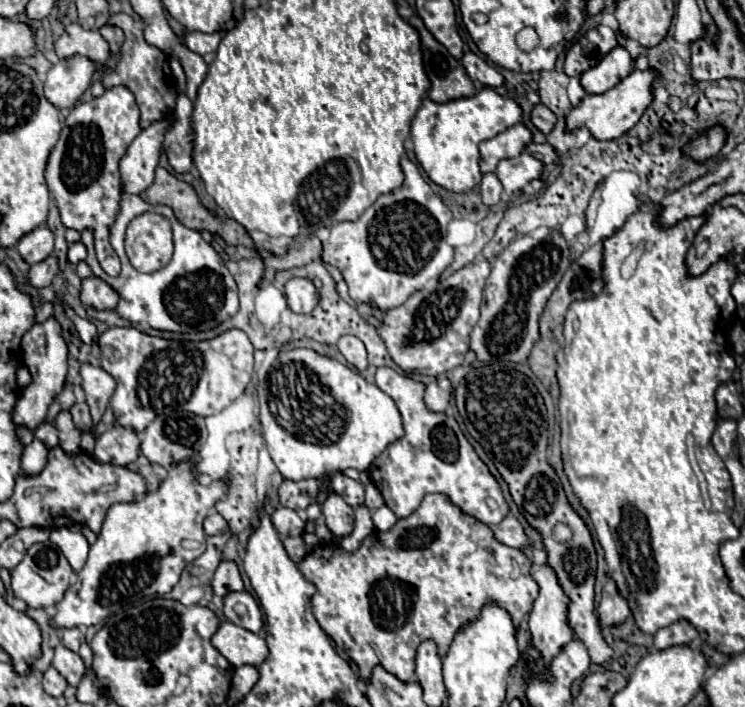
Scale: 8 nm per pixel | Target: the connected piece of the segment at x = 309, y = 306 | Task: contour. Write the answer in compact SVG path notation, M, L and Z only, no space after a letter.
M292 278L292 280L288 280L286 288L284 288L284 294L288 298L288 306L294 312L300 312L300 314L312 312L316 308L318 300L320 300L318 288L308 278Z

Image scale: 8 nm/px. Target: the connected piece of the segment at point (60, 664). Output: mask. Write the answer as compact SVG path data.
M62 644L56 646L56 654L54 654L54 660L52 660L52 666L54 666L70 684L80 682L82 676L84 676L84 672L86 672L82 658L80 658L76 652L64 648Z

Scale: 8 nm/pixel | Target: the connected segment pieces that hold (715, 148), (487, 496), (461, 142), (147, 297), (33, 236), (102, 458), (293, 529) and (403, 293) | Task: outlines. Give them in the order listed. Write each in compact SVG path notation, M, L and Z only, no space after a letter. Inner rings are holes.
M716 126L714 130L708 130L706 134L698 136L696 140L692 140L688 146L686 146L686 154L698 162L704 162L708 160L710 156L718 154L720 148L724 146L724 138L726 138L726 132L724 128Z
M378 368L376 386L396 402L404 420L404 436L392 442L368 470L372 484L382 492L386 506L396 518L408 518L420 506L424 494L444 492L466 514L488 526L496 526L508 514L508 504L498 482L478 458L456 420L446 414L428 412L422 400L424 384L392 368Z
M484 88L474 96L450 100L444 104L424 98L422 106L414 116L410 134L416 158L428 172L430 180L452 192L466 192L478 186L482 180L482 174L478 170L480 162L478 144L488 138L494 138L496 134L518 124L520 120L522 110L514 100L502 98L492 88Z
M122 194L116 222L110 226L110 244L122 260L122 272L118 278L108 276L100 268L100 264L96 260L96 252L94 252L94 232L92 230L82 232L82 244L88 248L86 264L92 268L92 274L96 278L110 284L114 288L114 292L120 296L116 312L120 318L124 318L128 322L146 320L154 330L188 334L188 332L212 330L238 312L238 288L236 288L236 282L234 282L232 274L228 272L224 260L220 258L220 254L208 242L202 240L198 230L190 230L190 228L182 226L176 220L174 212L164 204L154 206L154 204L144 202L136 194ZM144 210L164 210L164 216L170 218L170 222L172 222L174 240L176 240L176 256L172 256L168 266L164 266L162 270L158 270L154 274L138 272L130 264L126 250L124 250L126 226L132 218L140 216Z
M40 226L32 232L28 232L20 242L16 244L20 256L32 266L42 260L46 260L54 250L54 236L46 226Z
M114 426L112 430L104 432L96 440L94 448L94 460L102 464L116 464L116 466L128 466L132 464L140 454L140 442L134 430L124 430L122 426Z
M284 506L276 508L272 512L270 520L280 536L300 536L304 532L304 526L306 526L306 522L294 510L288 510Z
M402 156L402 170L404 170L404 184L392 192L382 194L356 222L340 222L330 230L330 238L324 242L324 254L322 260L328 264L334 264L346 284L350 298L360 304L372 304L382 310L396 308L408 300L408 296L416 290L420 290L428 280L434 280L442 274L442 270L452 262L454 248L446 244L446 226L452 220L452 212L442 202L438 194L430 188L430 184L420 174L420 168L416 162L412 162L408 156Z

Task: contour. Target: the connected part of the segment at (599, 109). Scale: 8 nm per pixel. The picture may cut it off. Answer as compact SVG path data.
M636 70L630 76L626 76L624 80L620 80L612 90L604 92L604 94L592 94L586 96L578 106L574 106L568 116L566 116L566 132L574 132L580 128L588 128L590 134L604 142L604 140L614 140L620 138L622 134L626 134L630 128L634 128L640 120L640 116L644 114L644 110L648 108L648 104L652 102L652 90L650 90L650 82L656 78L656 72L652 70Z

